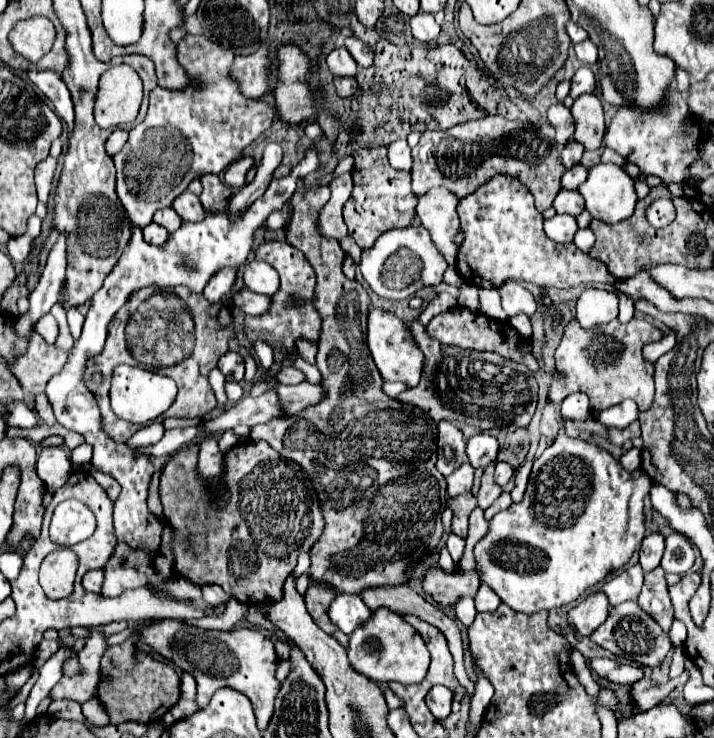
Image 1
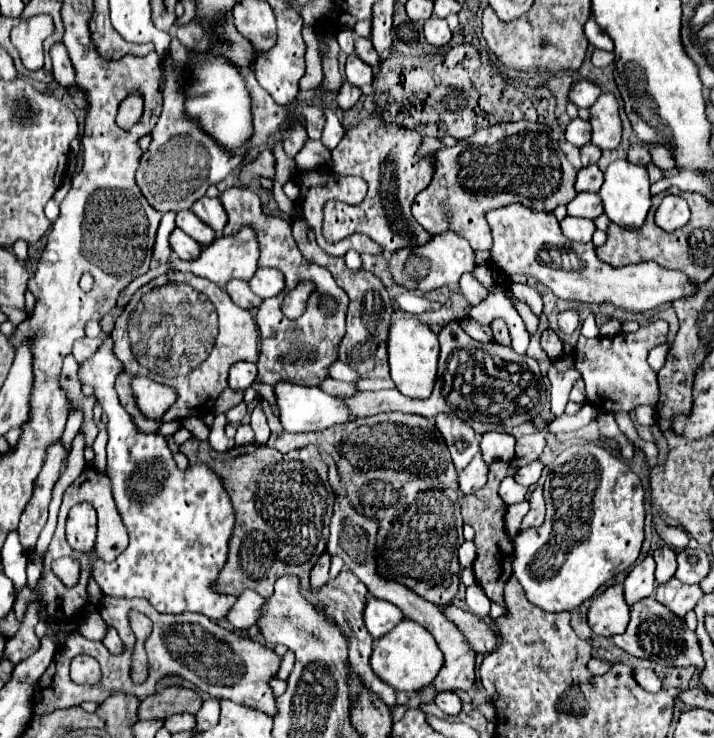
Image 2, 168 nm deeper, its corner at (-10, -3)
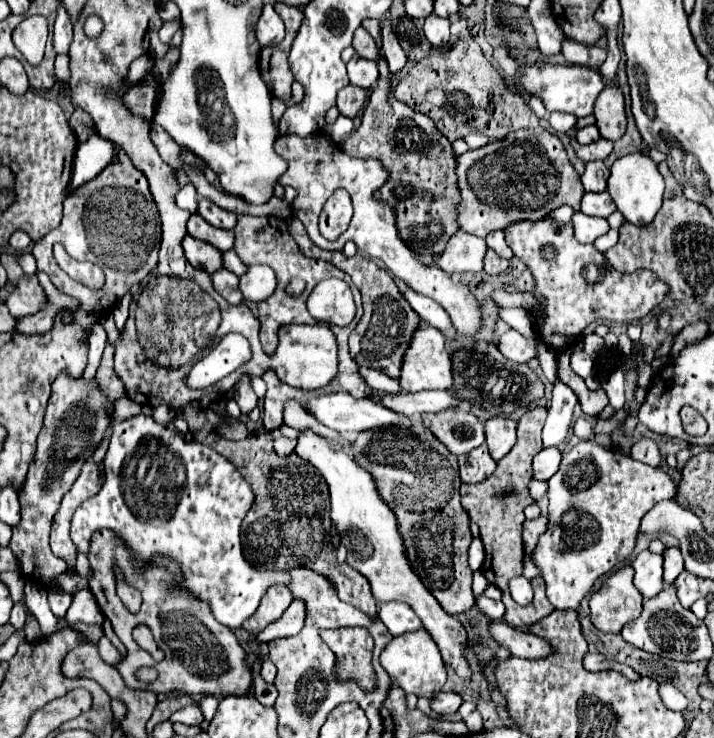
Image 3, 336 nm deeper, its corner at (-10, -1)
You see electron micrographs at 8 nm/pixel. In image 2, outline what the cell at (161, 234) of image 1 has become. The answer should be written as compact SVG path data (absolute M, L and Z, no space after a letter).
M175 229L173 233L171 233L171 249L179 255L179 259L183 259L183 261L193 261L193 259L197 259L199 255L201 255L201 245L195 241L195 239L191 239L191 237L187 237L181 229Z

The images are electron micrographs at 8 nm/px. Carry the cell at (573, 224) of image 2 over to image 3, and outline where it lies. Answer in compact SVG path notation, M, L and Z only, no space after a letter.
M575 213L571 223L575 229L575 239L579 243L593 243L599 235L603 235L609 229L607 219L595 219L583 213Z

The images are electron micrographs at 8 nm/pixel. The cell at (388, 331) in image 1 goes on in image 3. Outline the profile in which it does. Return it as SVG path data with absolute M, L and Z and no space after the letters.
M423 323L417 327L415 335L411 337L411 347L407 347L407 355L403 359L399 385L405 393L417 393L423 389L451 389L451 355L445 349L445 337L439 329Z

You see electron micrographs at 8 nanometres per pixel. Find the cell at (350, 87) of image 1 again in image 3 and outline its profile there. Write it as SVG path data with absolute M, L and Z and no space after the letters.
M347 85L337 93L337 107L341 115L355 117L367 99L367 91L355 85Z

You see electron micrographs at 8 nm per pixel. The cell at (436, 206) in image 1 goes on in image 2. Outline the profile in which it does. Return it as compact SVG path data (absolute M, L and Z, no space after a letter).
M479 265L477 269L475 269L475 273L473 273L487 289L493 289L493 285L495 285L495 279L493 279L493 271L491 271L491 267L489 265Z

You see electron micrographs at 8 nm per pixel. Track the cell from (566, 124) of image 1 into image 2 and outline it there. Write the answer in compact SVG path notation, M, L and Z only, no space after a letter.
M573 119L569 125L567 125L567 131L565 131L565 137L569 143L577 145L577 147L583 147L591 141L591 125L589 121L583 121L583 119Z

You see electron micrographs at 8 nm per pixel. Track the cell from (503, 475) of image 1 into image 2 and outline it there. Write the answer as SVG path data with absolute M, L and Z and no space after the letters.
M531 461L531 463L523 465L523 467L517 471L517 475L515 475L517 483L521 483L521 485L525 485L525 487L535 485L535 483L539 481L539 477L541 477L543 467L545 467L545 465L543 465L541 461Z

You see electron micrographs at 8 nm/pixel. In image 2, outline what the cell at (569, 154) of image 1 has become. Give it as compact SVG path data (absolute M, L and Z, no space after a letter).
M587 143L587 145L583 145L583 147L581 147L581 161L583 161L583 165L585 165L585 167L587 167L587 165L591 165L591 163L597 163L597 161L599 161L599 157L601 157L601 149L599 149L597 145Z

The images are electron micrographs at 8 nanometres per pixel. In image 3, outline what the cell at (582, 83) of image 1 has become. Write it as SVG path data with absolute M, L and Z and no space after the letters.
M525 65L521 69L521 81L527 91L537 93L547 111L563 111L563 113L573 113L577 117L585 117L593 113L593 103L597 95L603 91L603 81L599 71L583 65Z

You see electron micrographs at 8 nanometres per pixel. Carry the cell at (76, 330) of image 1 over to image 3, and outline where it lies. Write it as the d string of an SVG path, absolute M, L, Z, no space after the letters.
M97 323L97 325L91 329L91 337L89 337L89 363L87 363L87 369L85 369L85 373L83 373L85 379L95 379L95 371L97 371L97 367L99 367L103 349L105 349L105 331L103 331L103 327Z

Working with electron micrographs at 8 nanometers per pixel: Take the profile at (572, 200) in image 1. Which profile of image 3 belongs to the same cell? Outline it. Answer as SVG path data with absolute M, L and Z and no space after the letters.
M607 191L603 193L585 193L581 199L581 213L595 217L609 217L615 211L615 203Z

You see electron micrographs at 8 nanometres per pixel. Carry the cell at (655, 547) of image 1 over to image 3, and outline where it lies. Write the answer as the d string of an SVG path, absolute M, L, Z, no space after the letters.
M667 547L663 553L663 581L671 585L681 571L683 571L683 557L679 547Z

